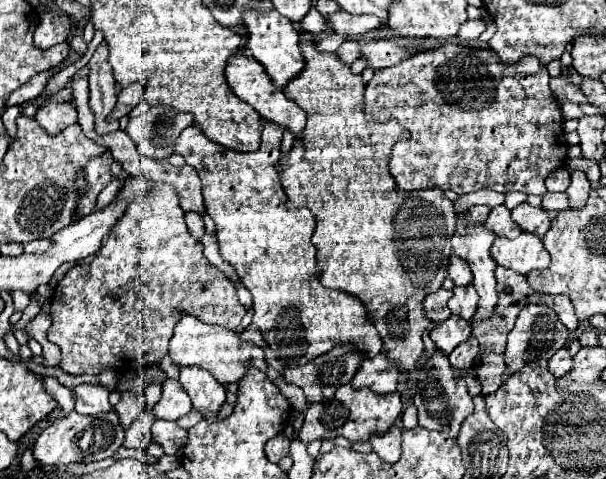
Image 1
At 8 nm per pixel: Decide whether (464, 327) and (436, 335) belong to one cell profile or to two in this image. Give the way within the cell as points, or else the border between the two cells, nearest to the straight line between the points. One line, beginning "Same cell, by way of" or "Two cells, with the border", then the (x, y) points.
Same cell, by way of (453, 339)

